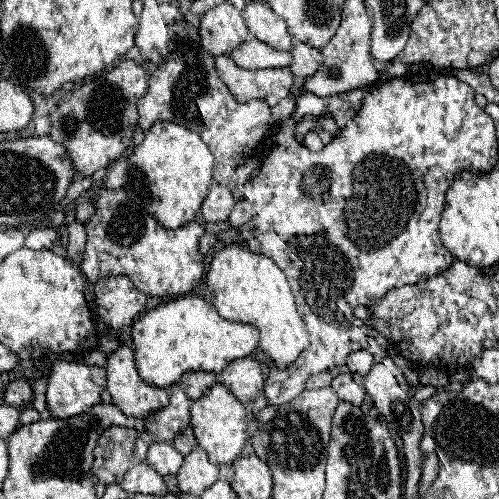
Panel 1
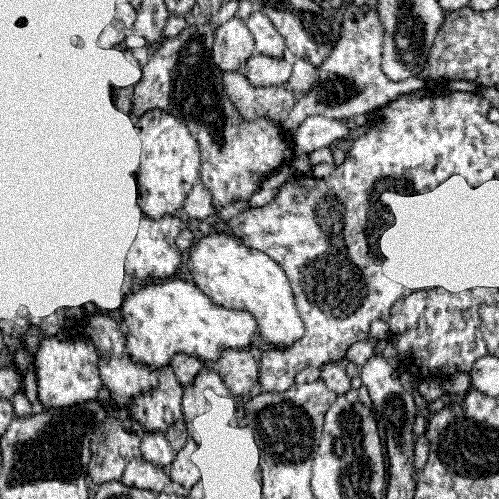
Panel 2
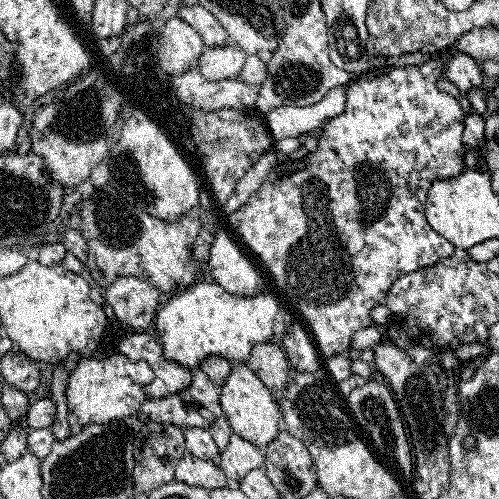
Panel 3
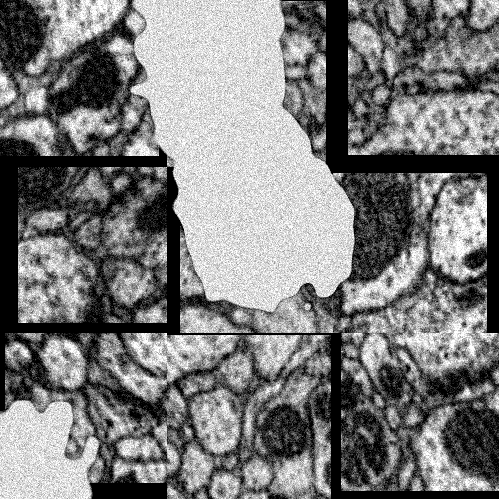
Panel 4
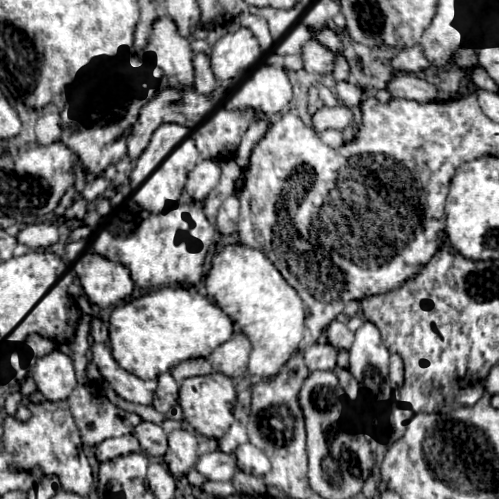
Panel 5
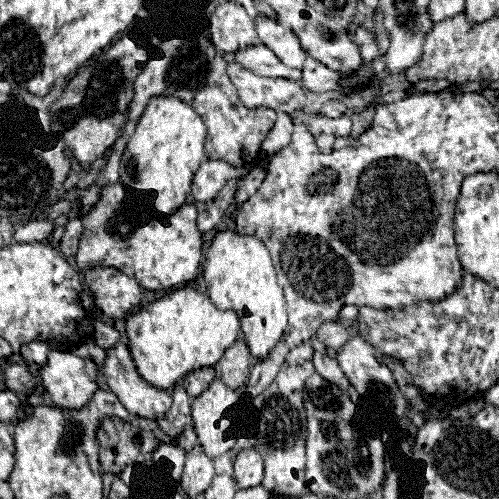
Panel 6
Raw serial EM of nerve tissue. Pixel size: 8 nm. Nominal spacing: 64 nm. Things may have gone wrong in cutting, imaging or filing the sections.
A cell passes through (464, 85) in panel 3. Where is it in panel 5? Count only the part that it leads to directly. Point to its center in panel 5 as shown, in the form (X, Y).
(495, 56)

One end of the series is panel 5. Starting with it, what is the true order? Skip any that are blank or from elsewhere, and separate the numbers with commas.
5, 4, 6, 1, 2, 3

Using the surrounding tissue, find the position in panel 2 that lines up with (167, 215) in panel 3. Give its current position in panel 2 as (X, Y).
(153, 210)

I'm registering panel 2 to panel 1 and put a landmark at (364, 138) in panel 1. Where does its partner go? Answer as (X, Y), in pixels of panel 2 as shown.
(372, 157)

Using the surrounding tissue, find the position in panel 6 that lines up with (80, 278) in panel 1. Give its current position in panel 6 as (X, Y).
(69, 269)

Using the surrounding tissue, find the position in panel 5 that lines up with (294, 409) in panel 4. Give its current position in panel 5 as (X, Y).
(290, 401)

